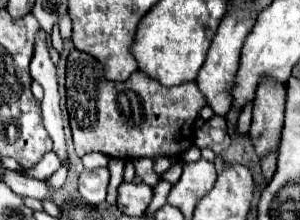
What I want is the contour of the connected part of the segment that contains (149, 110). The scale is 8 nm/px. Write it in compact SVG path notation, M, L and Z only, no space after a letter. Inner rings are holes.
M71 49L67 57L67 111L73 143L79 157L91 151L117 159L157 159L159 155L179 155L195 143L195 119L207 105L195 81L165 87L147 73L133 73L131 85L107 81L103 65L89 53ZM189 125L189 129L185 129ZM189 131L189 133L185 133ZM173 141L179 151L173 151Z

